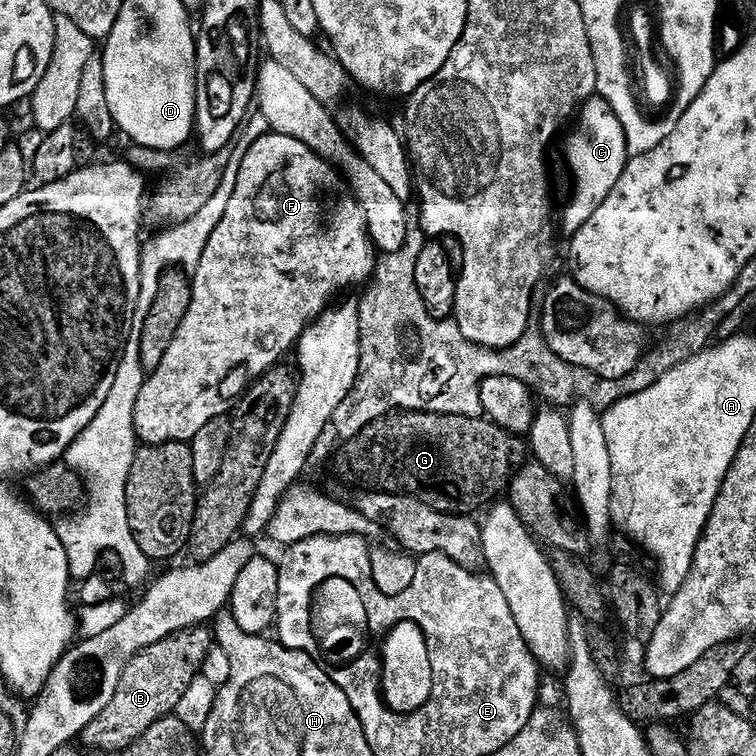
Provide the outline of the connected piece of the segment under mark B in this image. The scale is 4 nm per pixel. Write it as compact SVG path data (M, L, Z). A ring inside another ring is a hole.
M199 626L174 633L164 641L137 653L126 666L110 704L85 727L83 742L114 754L142 738L142 734L146 734L154 722L175 713L178 702L182 702L182 694L190 690L190 682L194 682L194 678L203 673L204 663L213 646L213 629Z

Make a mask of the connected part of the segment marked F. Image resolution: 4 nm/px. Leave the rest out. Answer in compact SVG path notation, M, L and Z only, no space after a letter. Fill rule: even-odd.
M273 131L261 134L248 149L246 158L242 160L234 194L226 205L226 214L222 222L218 222L214 234L210 234L210 242L206 242L206 250L202 250L200 264L191 273L190 310L186 310L186 318L182 318L182 326L178 326L178 334L174 334L174 342L170 342L170 350L166 350L166 358L162 358L162 366L158 366L158 370L154 370L145 379L142 390L138 394L138 402L134 406L134 426L137 437L144 444L191 442L194 434L198 434L198 430L202 430L206 422L219 416L228 416L233 411L234 405L248 391L250 381L259 380L264 373L277 367L283 361L280 359L283 358L284 352L290 351L291 348L293 351L299 345L300 335L307 330L309 324L319 320L329 311L328 303L339 292L344 292L347 288L354 287L355 284L365 283L364 285L367 285L375 277L377 271L378 252L374 247L372 235L368 233L366 210L364 205L357 200L347 179L324 157L317 156L314 150L310 150L310 146Z

